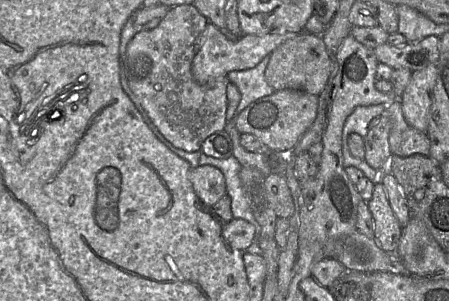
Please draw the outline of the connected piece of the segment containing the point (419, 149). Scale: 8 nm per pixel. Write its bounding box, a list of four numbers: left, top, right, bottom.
[386,101,430,157]

